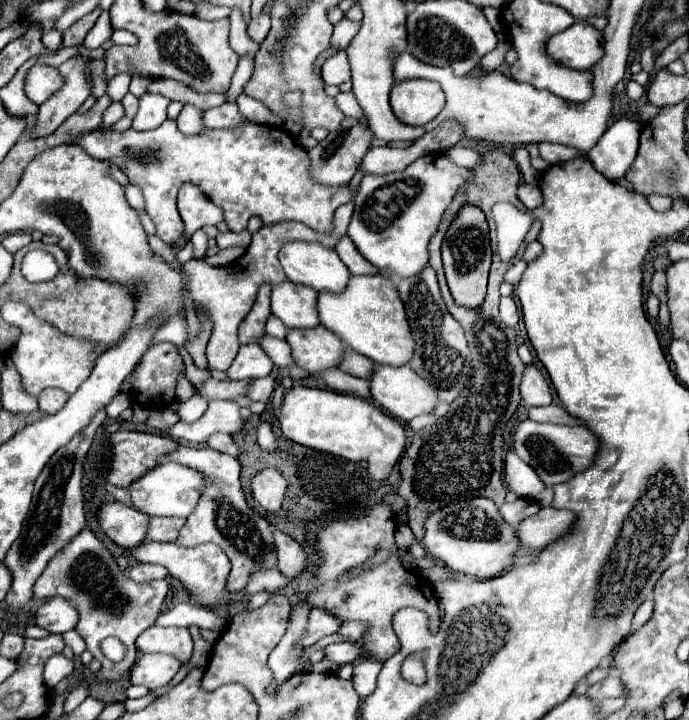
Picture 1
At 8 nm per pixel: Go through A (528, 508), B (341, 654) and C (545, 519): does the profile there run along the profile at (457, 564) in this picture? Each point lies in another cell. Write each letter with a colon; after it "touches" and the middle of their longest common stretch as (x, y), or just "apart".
A: touches (503, 519)
B: apart
C: touches (516, 536)

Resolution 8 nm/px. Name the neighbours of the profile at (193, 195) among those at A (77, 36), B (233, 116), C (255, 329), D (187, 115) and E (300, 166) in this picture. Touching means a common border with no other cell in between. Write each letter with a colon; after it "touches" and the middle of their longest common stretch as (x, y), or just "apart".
A: apart
B: apart
C: apart
D: apart
E: touches (205, 194)

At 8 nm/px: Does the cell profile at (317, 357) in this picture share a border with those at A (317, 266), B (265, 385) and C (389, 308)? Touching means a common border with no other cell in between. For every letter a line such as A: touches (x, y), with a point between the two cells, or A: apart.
A: apart
B: apart
C: touches (334, 333)

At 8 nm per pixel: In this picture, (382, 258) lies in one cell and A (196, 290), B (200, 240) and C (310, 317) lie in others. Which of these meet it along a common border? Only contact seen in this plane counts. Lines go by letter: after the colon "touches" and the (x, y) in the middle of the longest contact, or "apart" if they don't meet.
A: touches (351, 217)
B: apart
C: apart

